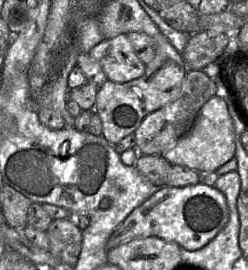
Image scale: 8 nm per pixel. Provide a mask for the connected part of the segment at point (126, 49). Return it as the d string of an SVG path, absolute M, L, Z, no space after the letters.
M127 34L105 39L88 52L102 67L108 80L126 83L143 76L146 65L137 57Z

